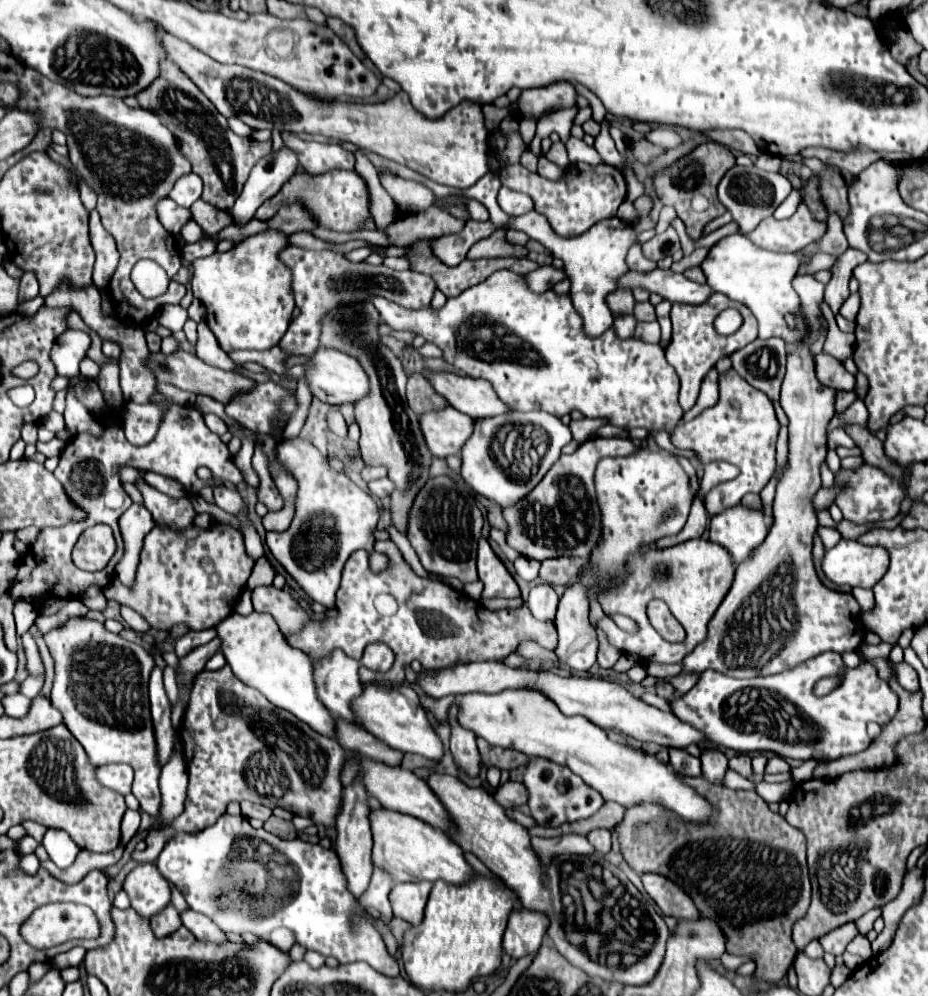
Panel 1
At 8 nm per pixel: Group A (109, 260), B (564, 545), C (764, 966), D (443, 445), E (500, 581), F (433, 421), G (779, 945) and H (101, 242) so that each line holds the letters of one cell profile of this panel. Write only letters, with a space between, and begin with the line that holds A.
A H
B
C G
D F
E

